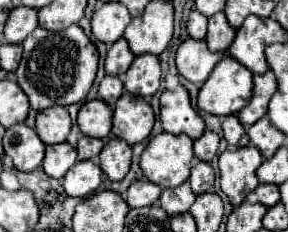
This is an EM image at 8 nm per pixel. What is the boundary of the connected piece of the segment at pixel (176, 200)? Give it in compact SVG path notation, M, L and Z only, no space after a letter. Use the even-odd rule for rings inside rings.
M182 183L180 187L174 187L174 189L164 189L162 195L160 195L160 207L170 215L180 215L180 213L186 213L190 209L190 205L194 203L196 195L192 193L190 185L188 183Z

